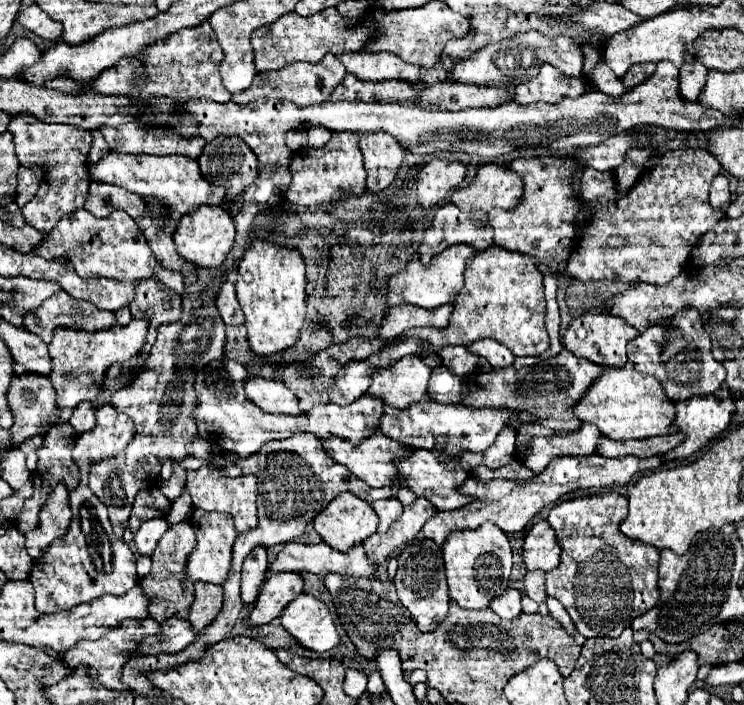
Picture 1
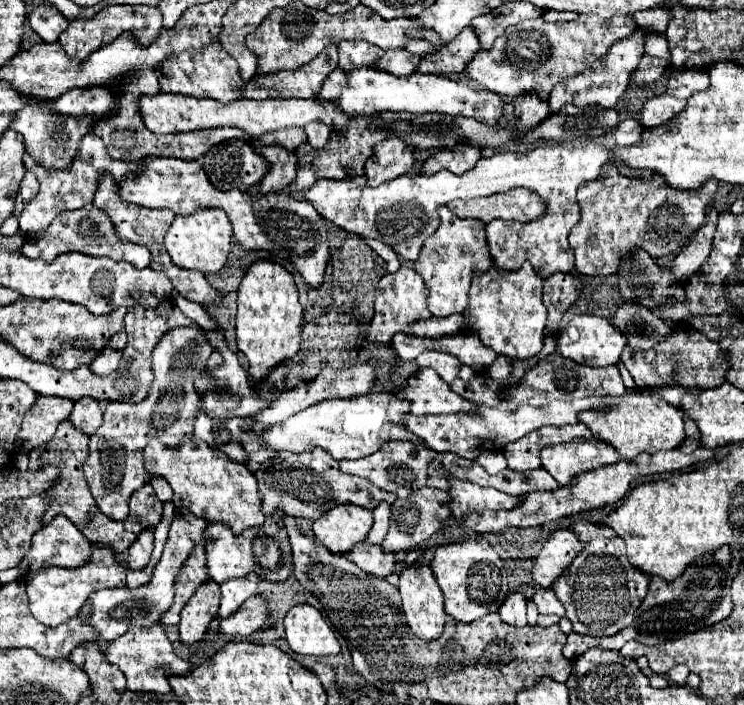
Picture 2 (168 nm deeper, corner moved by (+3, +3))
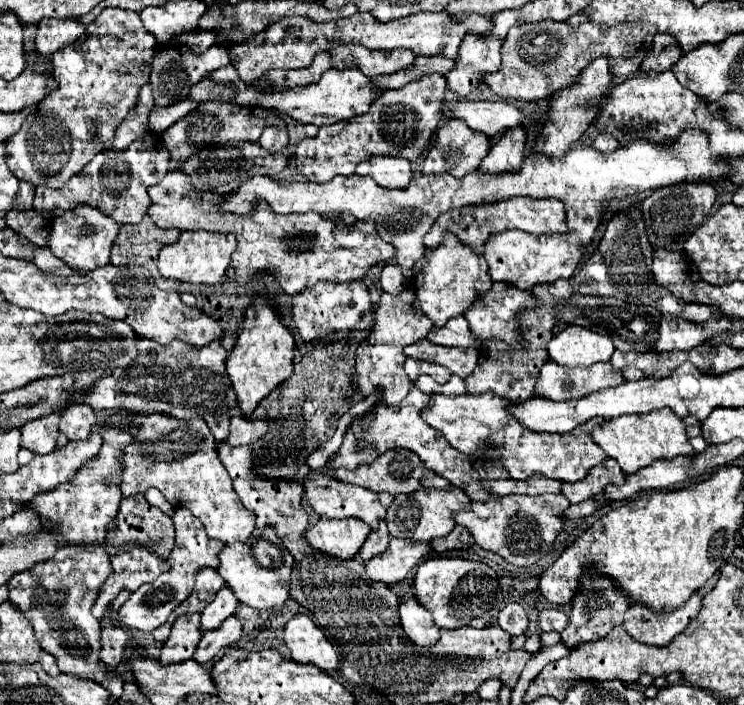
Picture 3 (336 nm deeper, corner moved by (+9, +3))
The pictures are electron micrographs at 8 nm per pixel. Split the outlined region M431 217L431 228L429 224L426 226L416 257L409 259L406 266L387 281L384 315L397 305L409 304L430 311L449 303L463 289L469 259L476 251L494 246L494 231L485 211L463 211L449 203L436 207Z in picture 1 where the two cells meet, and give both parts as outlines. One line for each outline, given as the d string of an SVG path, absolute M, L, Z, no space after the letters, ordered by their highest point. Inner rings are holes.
M449 203L439 208L436 207L431 217L433 217L431 228L429 224L426 226L424 237L421 238L416 252L416 257L420 264L423 264L423 267L428 267L434 256L438 256L447 248L458 244L473 247L475 251L494 246L494 231L492 231L492 226L489 225L488 213L485 213L485 211L463 211Z
M458 244L447 248L438 256L431 259L428 267L423 267L417 257L409 259L404 268L400 269L387 281L386 301L384 301L384 315L388 315L392 307L409 304L412 307L421 307L427 311L436 310L455 298L464 286L464 272L466 264L475 255L473 247Z

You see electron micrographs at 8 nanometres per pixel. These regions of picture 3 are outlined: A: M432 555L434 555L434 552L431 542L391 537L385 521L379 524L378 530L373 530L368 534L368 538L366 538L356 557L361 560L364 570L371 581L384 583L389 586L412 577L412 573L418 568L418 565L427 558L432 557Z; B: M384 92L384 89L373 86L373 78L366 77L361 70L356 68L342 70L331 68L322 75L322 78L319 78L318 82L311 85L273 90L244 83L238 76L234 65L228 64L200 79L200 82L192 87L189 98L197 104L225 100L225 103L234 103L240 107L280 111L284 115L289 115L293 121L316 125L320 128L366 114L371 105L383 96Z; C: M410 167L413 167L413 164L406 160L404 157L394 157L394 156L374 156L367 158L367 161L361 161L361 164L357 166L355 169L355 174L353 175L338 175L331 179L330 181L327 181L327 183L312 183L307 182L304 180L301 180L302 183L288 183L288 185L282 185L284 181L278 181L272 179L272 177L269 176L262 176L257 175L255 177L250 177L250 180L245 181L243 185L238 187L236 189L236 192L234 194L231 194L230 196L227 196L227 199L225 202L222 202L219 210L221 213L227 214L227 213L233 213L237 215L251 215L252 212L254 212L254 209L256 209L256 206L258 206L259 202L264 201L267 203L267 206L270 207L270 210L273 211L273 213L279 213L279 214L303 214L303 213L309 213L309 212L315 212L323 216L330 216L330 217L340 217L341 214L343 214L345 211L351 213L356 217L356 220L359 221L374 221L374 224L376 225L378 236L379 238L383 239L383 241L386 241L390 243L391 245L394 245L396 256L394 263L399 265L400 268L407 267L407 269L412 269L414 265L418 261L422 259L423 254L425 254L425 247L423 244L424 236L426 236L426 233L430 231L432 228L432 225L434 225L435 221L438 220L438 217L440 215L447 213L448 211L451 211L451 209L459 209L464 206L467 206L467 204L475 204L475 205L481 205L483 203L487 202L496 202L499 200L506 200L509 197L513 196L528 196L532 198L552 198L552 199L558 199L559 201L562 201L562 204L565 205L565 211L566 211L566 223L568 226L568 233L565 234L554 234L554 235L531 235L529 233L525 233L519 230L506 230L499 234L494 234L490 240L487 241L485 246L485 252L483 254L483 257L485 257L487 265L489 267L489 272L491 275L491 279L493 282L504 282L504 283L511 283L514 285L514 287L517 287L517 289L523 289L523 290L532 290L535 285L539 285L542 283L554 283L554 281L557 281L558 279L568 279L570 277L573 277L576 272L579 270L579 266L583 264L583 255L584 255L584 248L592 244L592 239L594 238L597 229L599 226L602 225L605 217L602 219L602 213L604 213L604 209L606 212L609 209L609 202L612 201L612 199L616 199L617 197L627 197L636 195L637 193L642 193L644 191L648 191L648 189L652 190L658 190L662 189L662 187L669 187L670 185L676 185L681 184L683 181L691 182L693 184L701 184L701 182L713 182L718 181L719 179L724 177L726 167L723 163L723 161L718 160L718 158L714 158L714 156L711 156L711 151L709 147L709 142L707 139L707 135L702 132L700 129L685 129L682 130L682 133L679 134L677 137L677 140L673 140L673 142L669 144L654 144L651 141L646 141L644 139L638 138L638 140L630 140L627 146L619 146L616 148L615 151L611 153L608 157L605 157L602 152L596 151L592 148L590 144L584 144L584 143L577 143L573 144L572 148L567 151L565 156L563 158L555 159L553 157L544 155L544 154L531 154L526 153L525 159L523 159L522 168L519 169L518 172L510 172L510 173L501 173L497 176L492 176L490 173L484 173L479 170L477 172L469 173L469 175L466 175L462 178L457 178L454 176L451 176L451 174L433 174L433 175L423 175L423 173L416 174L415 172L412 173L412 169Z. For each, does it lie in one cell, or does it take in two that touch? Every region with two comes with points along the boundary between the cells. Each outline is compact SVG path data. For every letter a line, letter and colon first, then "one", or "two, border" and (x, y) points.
A: two, border (391, 537), (387, 547), (382, 552), (362, 562)
B: two, border (205, 78), (207, 77), (215, 83), (227, 84), (231, 88), (232, 96), (224, 99)
C: two, border (354, 174), (369, 176), (380, 186), (391, 189), (405, 188), (416, 174)

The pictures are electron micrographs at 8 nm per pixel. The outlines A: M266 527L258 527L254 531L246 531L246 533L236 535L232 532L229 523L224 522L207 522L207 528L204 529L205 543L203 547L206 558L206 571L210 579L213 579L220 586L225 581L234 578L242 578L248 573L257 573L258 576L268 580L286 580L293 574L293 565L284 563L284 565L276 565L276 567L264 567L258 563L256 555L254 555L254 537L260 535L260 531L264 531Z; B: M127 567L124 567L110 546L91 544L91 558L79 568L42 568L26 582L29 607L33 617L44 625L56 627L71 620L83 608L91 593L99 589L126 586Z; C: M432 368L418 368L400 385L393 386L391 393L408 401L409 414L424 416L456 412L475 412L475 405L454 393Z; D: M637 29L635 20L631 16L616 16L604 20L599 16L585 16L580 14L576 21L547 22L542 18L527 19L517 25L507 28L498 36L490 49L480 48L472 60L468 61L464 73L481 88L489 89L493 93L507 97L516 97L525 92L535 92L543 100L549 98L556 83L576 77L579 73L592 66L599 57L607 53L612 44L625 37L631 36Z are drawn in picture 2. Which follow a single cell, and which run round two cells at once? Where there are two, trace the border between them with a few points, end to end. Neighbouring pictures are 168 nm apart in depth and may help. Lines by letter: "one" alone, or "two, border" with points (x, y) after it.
A: one
B: one
C: one
D: one

